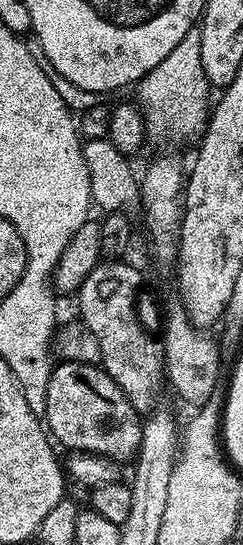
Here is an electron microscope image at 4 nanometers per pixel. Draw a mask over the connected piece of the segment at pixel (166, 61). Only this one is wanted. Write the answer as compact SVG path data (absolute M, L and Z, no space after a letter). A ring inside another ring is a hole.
M194 33L183 34L183 42L179 42L179 46L175 46L175 50L155 66L155 70L137 81L135 91L135 100L145 117L145 130L150 141L200 137L206 131L211 115L211 85L203 74L203 62Z

